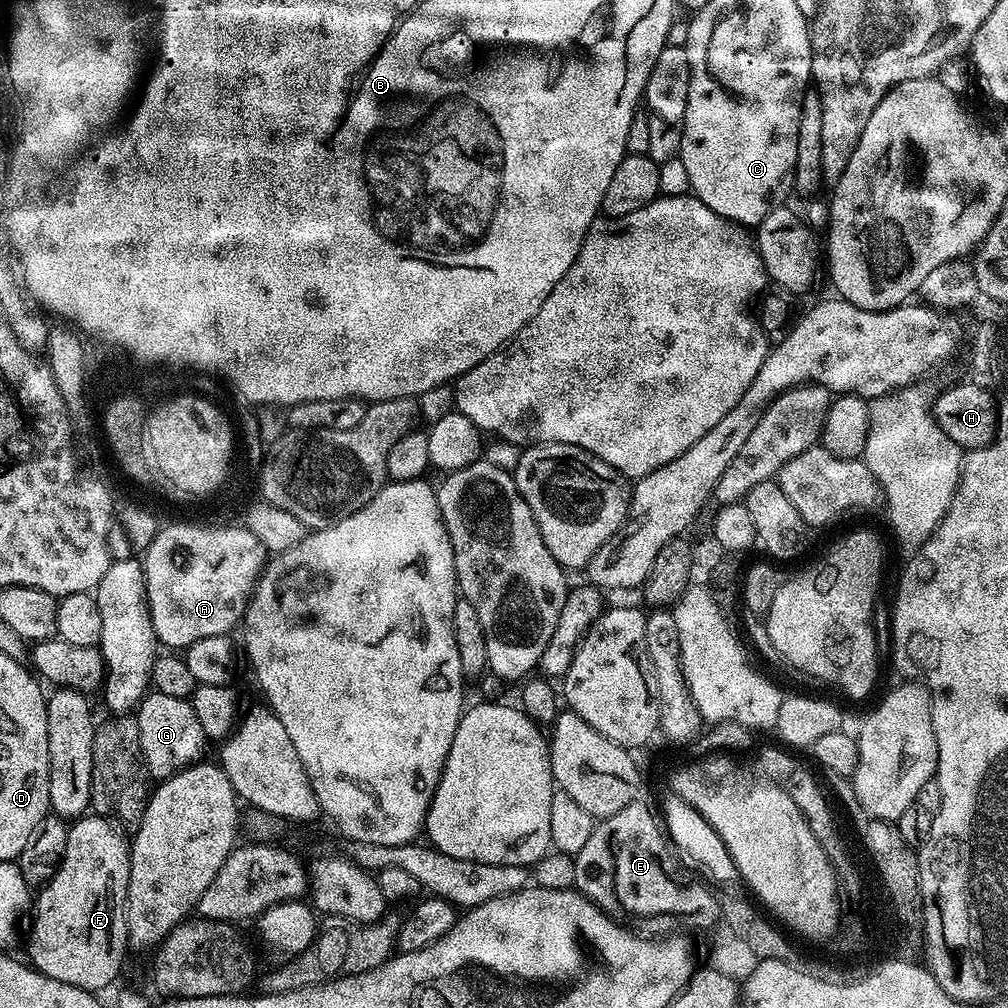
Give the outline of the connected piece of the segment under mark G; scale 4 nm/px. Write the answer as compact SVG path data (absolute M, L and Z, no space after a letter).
M152 690L140 701L134 715L144 768L153 781L167 780L201 759L200 751L206 745L206 737L192 713L191 699L170 698L170 694Z

